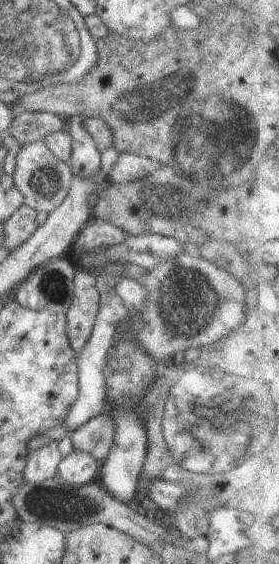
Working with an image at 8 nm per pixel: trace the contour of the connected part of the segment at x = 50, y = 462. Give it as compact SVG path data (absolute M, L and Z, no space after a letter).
M55 441L47 442L39 449L30 450L25 458L22 474L26 482L40 482L57 474L57 466L61 461Z

